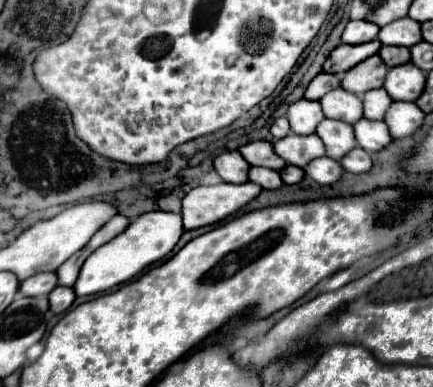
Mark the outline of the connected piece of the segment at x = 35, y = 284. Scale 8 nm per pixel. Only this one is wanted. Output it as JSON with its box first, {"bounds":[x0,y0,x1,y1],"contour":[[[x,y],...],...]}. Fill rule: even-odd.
{"bounds":[19,273,57,297],"contour":[[[37,273],[25,281],[21,281],[19,291],[27,297],[39,297],[39,295],[49,295],[57,287],[57,273]]]}

